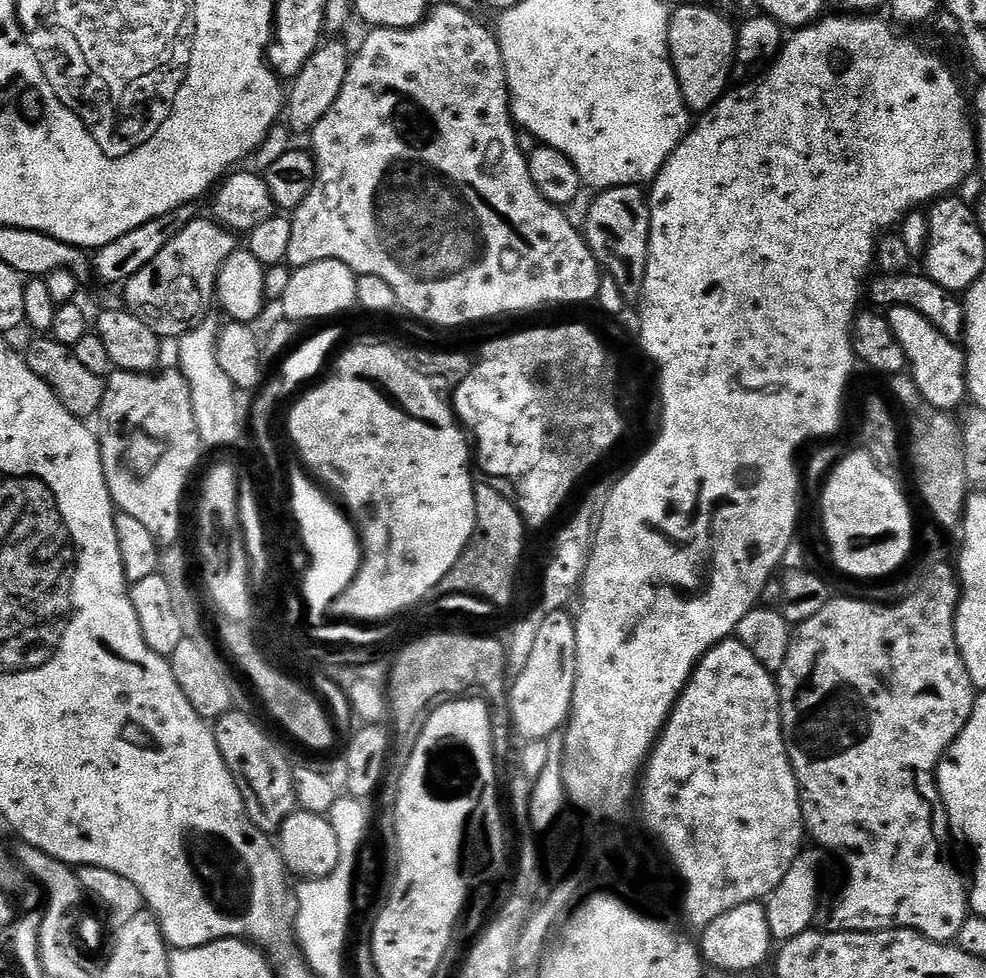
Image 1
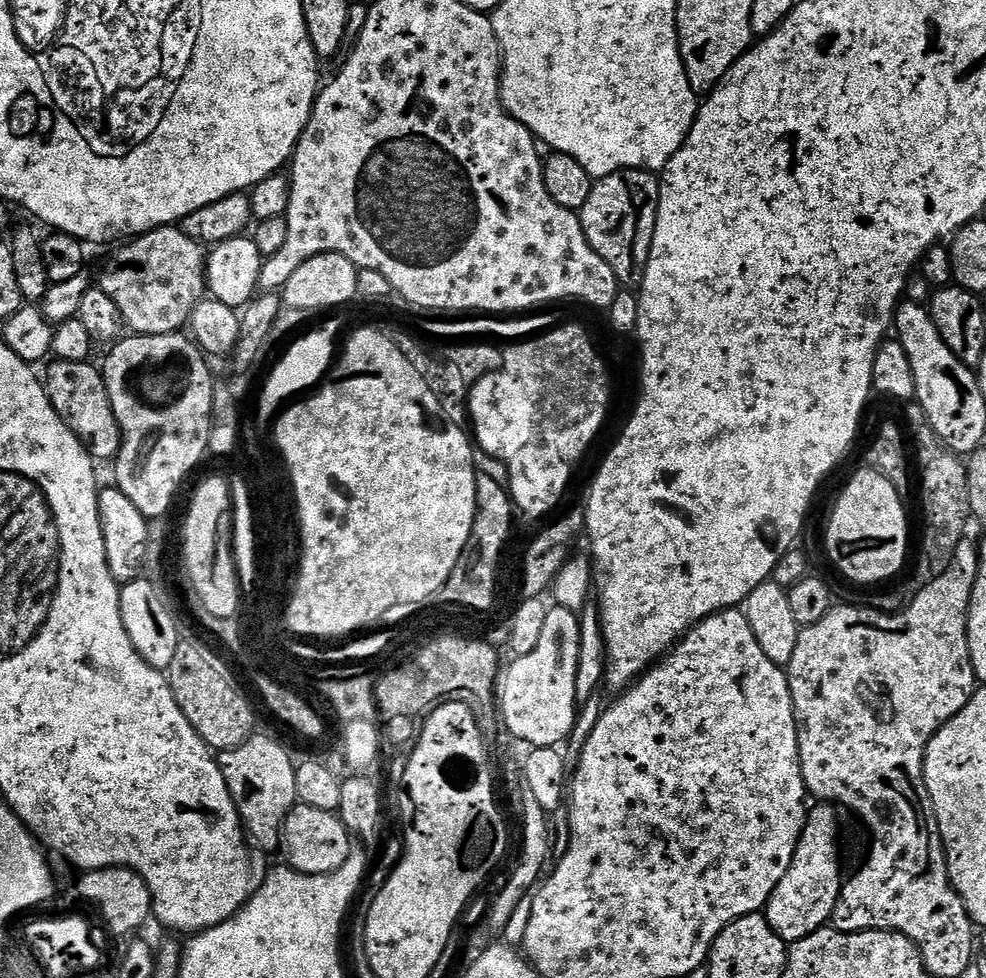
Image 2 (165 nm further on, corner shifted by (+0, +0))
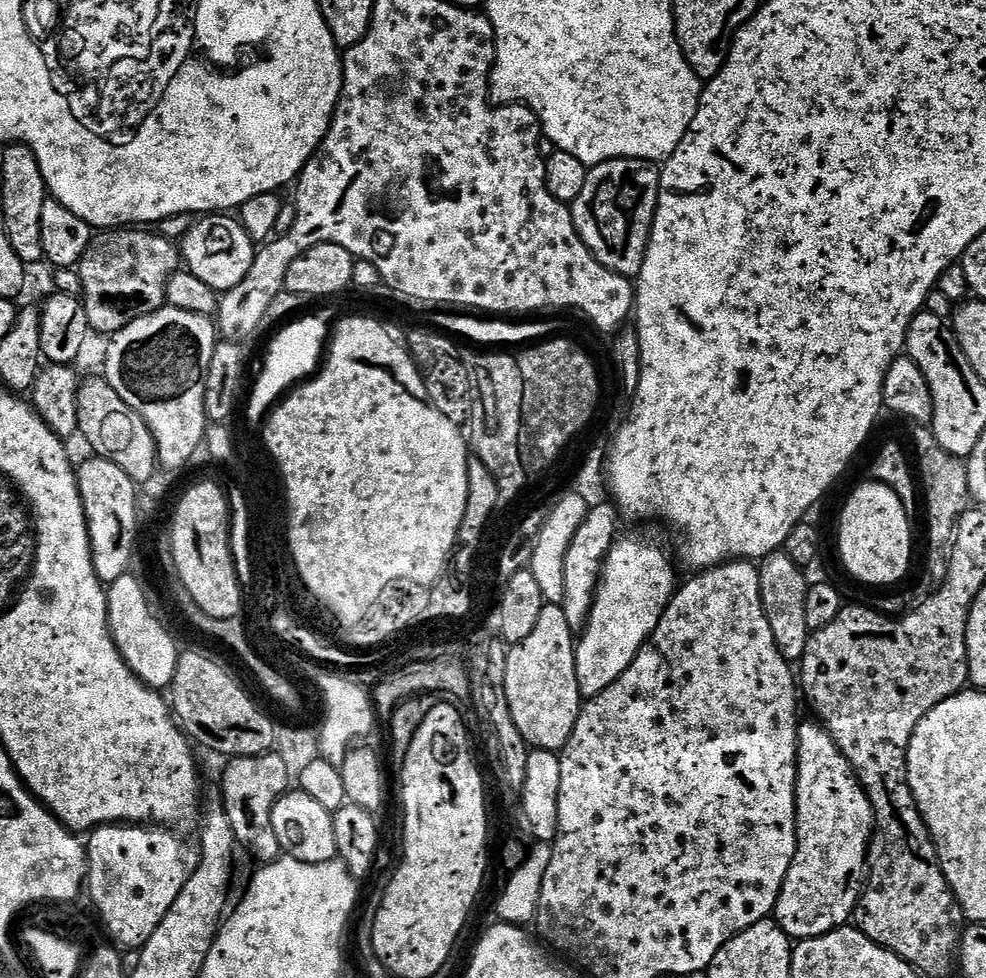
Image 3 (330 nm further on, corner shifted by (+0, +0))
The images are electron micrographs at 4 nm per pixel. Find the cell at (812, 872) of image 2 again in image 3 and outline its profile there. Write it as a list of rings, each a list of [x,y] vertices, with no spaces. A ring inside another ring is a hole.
[[[801,723],[796,733],[796,853],[782,882],[774,913],[781,930],[796,942],[833,932],[853,919],[856,903],[866,887],[866,869],[870,864],[868,839],[872,832],[874,836],[872,803],[864,793],[856,771],[825,728],[819,723],[811,723]]]

